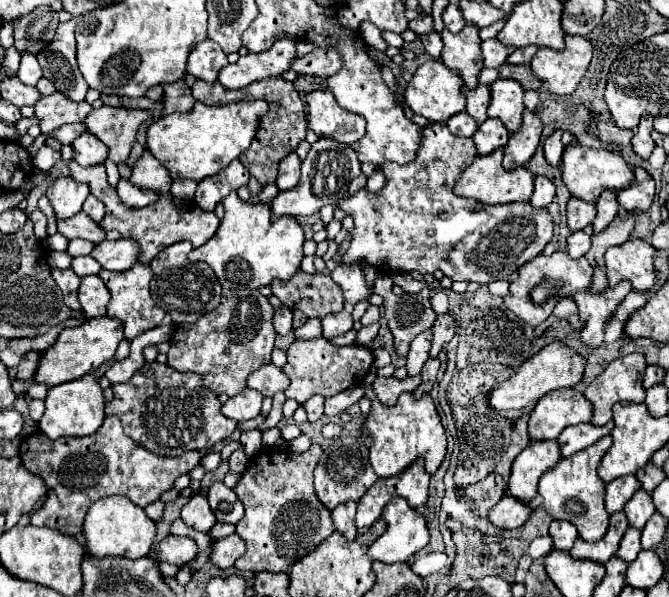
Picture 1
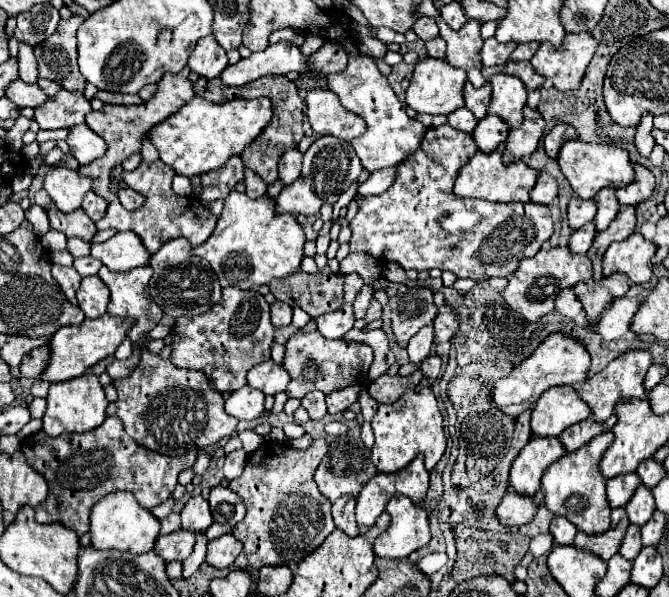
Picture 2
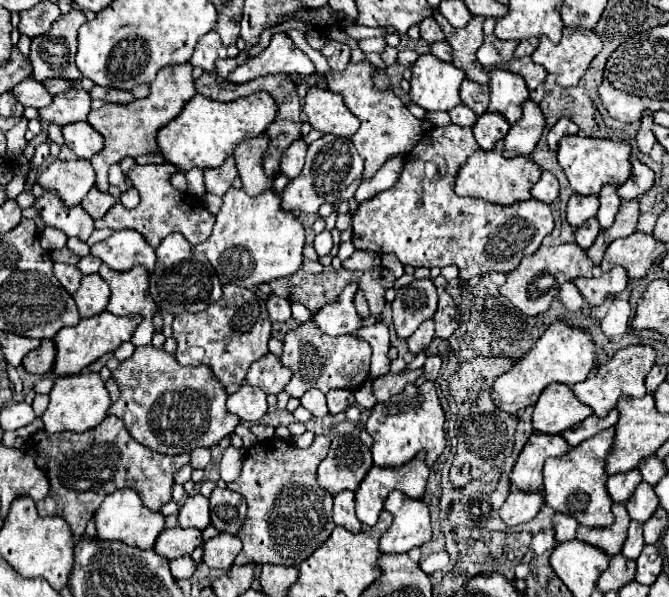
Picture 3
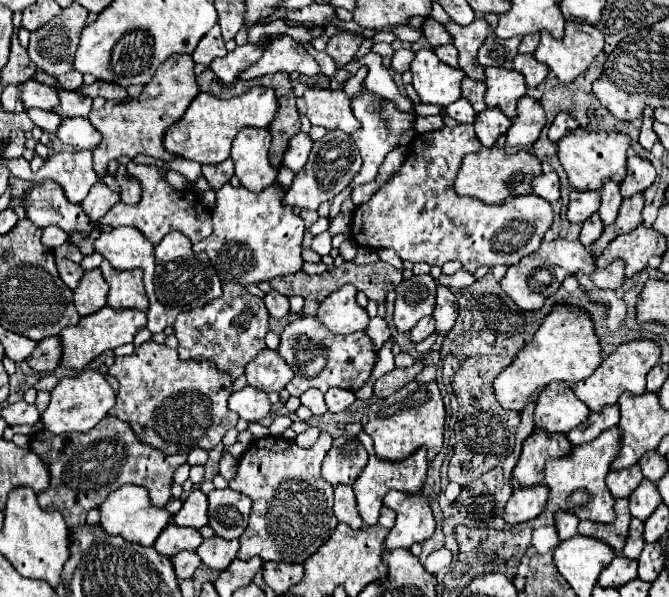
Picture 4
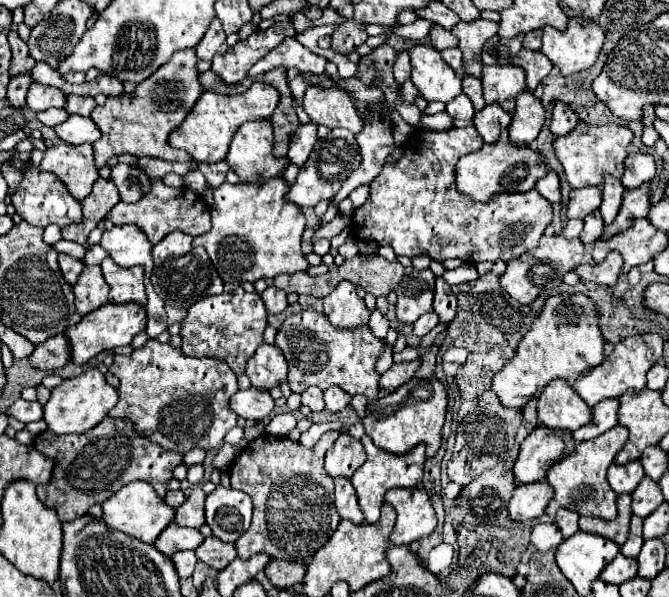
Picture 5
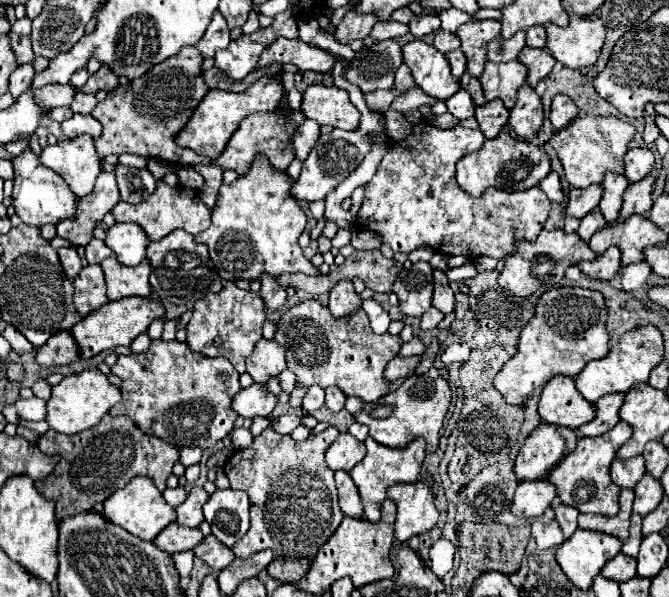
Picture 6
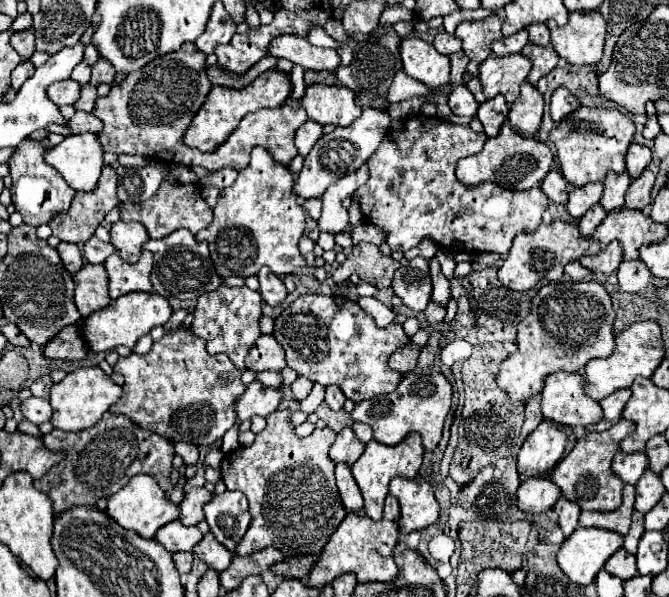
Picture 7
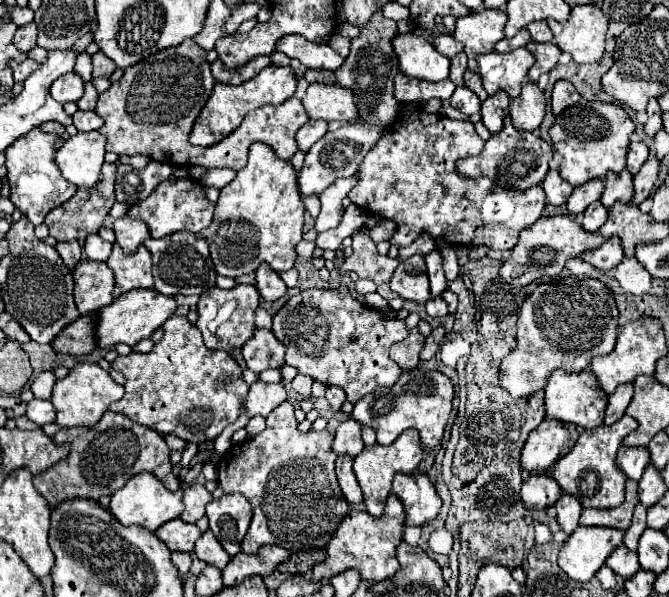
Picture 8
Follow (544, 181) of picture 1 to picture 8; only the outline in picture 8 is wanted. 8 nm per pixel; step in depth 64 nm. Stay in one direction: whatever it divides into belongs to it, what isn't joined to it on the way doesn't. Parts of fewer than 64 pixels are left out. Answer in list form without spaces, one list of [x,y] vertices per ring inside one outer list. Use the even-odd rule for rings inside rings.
[[[550,170],[548,176],[542,182],[542,190],[546,192],[546,200],[550,204],[558,206],[558,204],[564,204],[570,198],[574,188],[558,174],[558,170]]]

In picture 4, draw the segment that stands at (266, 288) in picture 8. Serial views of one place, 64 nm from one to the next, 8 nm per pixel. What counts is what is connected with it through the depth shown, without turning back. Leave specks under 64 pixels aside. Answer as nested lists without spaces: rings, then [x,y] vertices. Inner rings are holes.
[[[270,290],[270,292],[264,296],[264,302],[266,302],[266,308],[268,308],[268,312],[270,312],[272,318],[282,318],[282,316],[288,314],[288,310],[290,310],[288,298],[282,296],[282,294],[276,292],[276,290]]]

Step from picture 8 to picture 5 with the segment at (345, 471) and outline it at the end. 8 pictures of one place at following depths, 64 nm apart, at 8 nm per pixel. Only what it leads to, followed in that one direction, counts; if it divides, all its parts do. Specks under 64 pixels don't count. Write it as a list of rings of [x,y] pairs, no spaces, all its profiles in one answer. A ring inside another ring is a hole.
[[[338,476],[336,478],[336,490],[334,490],[334,494],[336,494],[334,504],[336,504],[336,510],[340,512],[340,516],[346,518],[346,520],[352,520],[356,524],[362,524],[364,522],[364,514],[360,510],[358,496],[354,492],[352,482],[348,478],[344,478],[344,476]]]

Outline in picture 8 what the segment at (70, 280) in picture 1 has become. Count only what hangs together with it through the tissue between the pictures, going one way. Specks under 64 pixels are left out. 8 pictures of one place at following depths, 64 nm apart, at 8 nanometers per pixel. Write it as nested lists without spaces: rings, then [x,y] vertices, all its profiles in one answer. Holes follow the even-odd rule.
[[[72,240],[72,242],[58,242],[56,244],[56,250],[60,254],[60,258],[64,260],[64,264],[72,270],[74,264],[82,258],[82,248],[78,244],[78,240]]]

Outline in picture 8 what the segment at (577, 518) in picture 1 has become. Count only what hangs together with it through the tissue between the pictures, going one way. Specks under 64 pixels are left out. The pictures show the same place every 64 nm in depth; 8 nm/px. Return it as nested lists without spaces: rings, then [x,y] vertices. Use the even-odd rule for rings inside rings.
[[[632,416],[620,418],[612,426],[598,426],[592,430],[584,430],[574,444],[574,448],[562,456],[554,468],[552,478],[560,484],[562,492],[576,496],[584,508],[616,508],[624,500],[624,488],[626,488],[626,476],[616,466],[616,452],[624,440],[626,434],[634,432],[638,428],[638,422]]]

